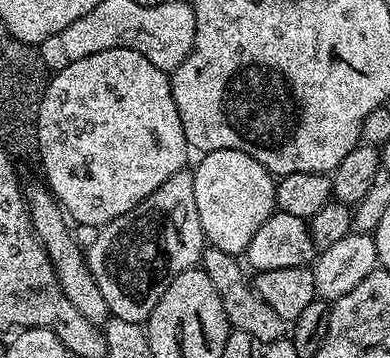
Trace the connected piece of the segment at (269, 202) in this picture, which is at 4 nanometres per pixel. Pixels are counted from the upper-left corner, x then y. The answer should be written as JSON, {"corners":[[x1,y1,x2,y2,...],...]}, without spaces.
{"corners":[[236,149,207,151,201,156,198,168,193,168,194,188,196,189,196,213,200,213,200,225,206,234,206,242,224,253,241,256,248,249,252,237,268,217,276,210,276,179,260,161,248,157,248,153]]}

